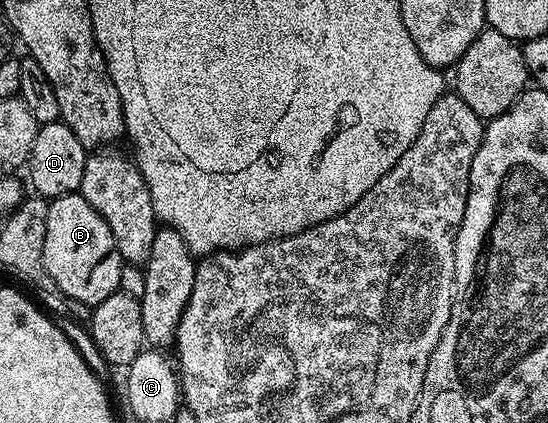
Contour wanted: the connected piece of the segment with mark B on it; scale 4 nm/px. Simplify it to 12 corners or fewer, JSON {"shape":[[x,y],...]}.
{"shape":[[81,194],[49,201],[44,270],[87,306],[119,291],[108,222]]}

